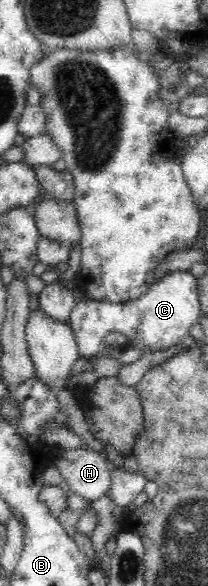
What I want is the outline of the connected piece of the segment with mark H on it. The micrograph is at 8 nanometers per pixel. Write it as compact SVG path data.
M87 447L82 450L59 450L53 465L58 467L72 492L91 503L106 495L111 485L112 464L99 452Z

